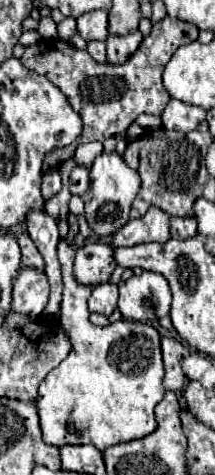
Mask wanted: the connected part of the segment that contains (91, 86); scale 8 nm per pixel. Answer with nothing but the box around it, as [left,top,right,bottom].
[21,17,199,173]

